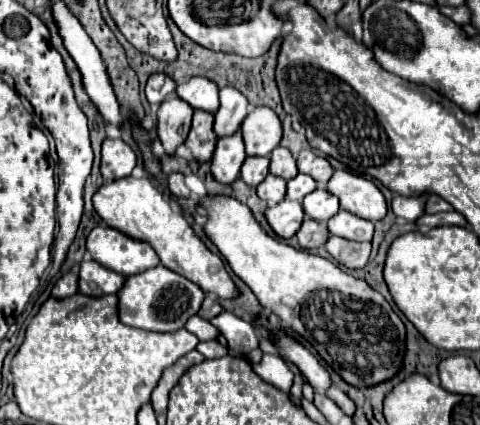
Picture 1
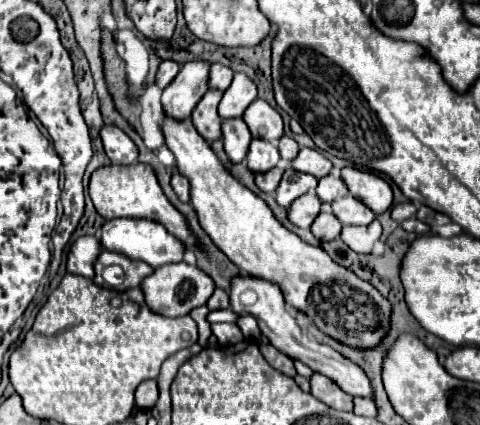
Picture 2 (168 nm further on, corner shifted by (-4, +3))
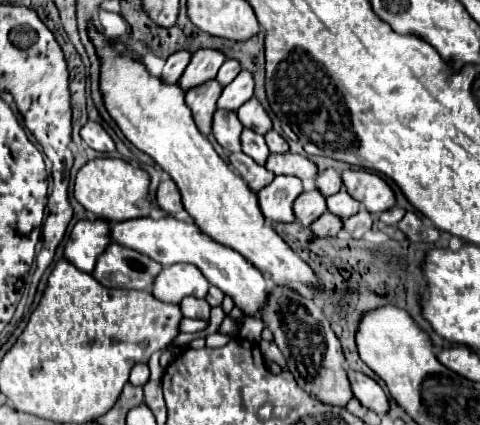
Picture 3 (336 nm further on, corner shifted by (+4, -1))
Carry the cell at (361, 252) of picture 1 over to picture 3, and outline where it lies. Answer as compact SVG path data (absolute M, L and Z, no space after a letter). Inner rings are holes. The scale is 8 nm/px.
M364 206L358 210L358 214L344 220L344 230L350 232L352 238L356 238L356 240L360 240L364 236L364 232L370 228L372 228L372 216Z

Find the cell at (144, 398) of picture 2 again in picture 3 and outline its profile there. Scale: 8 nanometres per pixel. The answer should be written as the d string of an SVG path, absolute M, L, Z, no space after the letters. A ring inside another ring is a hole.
M142 362L142 364L136 364L130 372L130 380L134 384L146 384L150 378L150 370L148 370L148 362Z

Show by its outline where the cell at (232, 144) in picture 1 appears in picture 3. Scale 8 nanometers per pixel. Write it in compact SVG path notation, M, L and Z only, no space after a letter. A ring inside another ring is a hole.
M216 110L214 114L214 138L220 142L220 146L228 152L238 152L240 150L240 132L242 132L242 122L238 120L236 112L228 110Z

